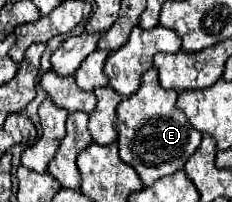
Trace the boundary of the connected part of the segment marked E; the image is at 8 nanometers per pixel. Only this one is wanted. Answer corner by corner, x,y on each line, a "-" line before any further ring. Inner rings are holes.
150,68
142,74
138,92
122,100
116,108
114,124
118,130
120,158
138,172
144,186
150,186
158,178
182,170
202,140
202,134
192,128
184,112
176,106
176,96
176,90
164,90
160,86
156,68

